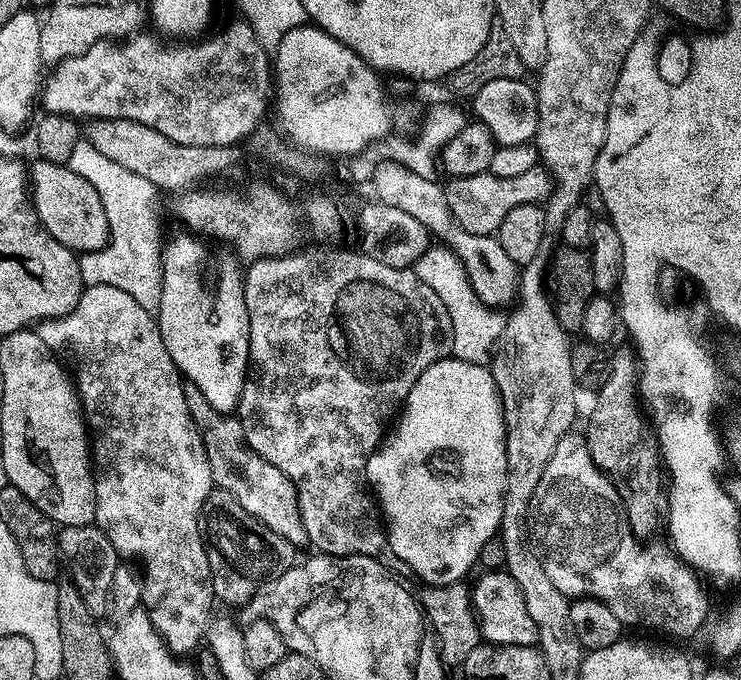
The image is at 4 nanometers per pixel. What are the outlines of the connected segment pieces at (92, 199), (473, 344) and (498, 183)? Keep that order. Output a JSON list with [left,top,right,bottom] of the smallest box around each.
[[30,158,108,254],[414,246,505,365],[446,164,555,236]]

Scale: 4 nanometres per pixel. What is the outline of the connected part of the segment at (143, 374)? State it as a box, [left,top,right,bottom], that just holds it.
[38,284,214,654]

